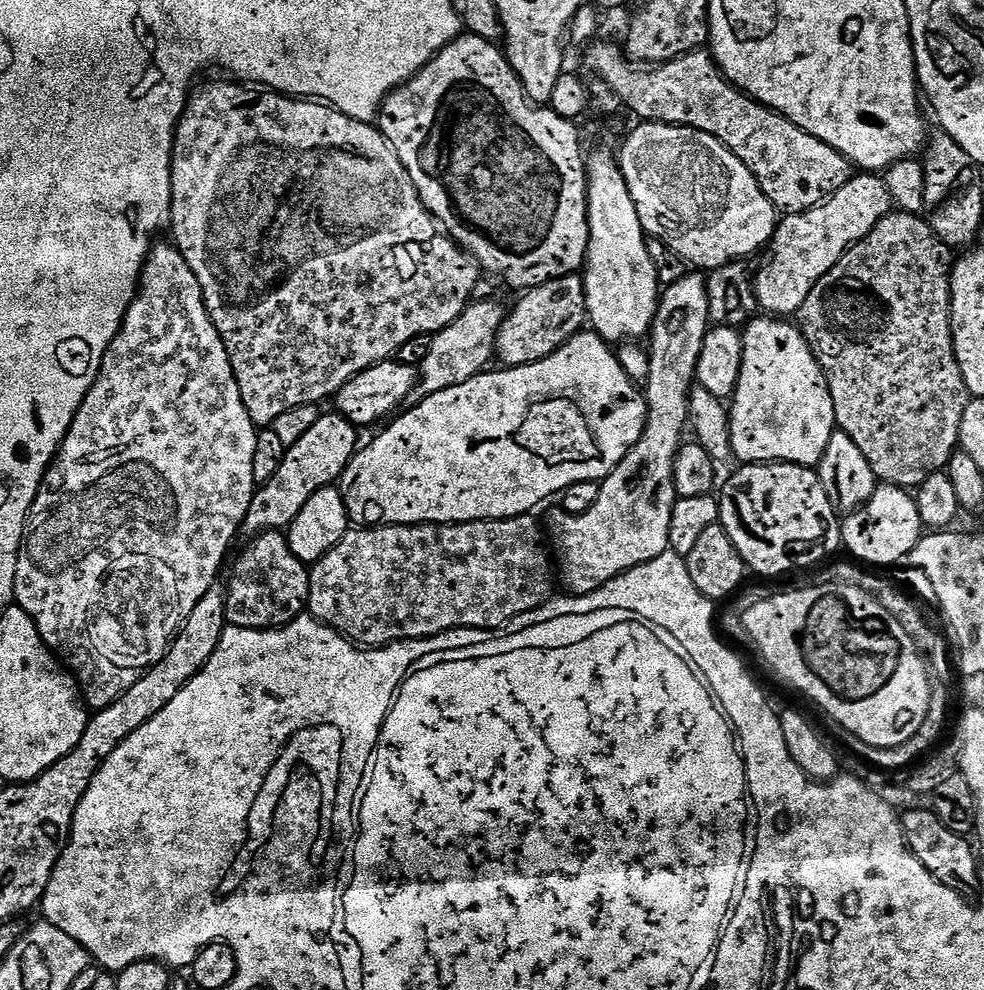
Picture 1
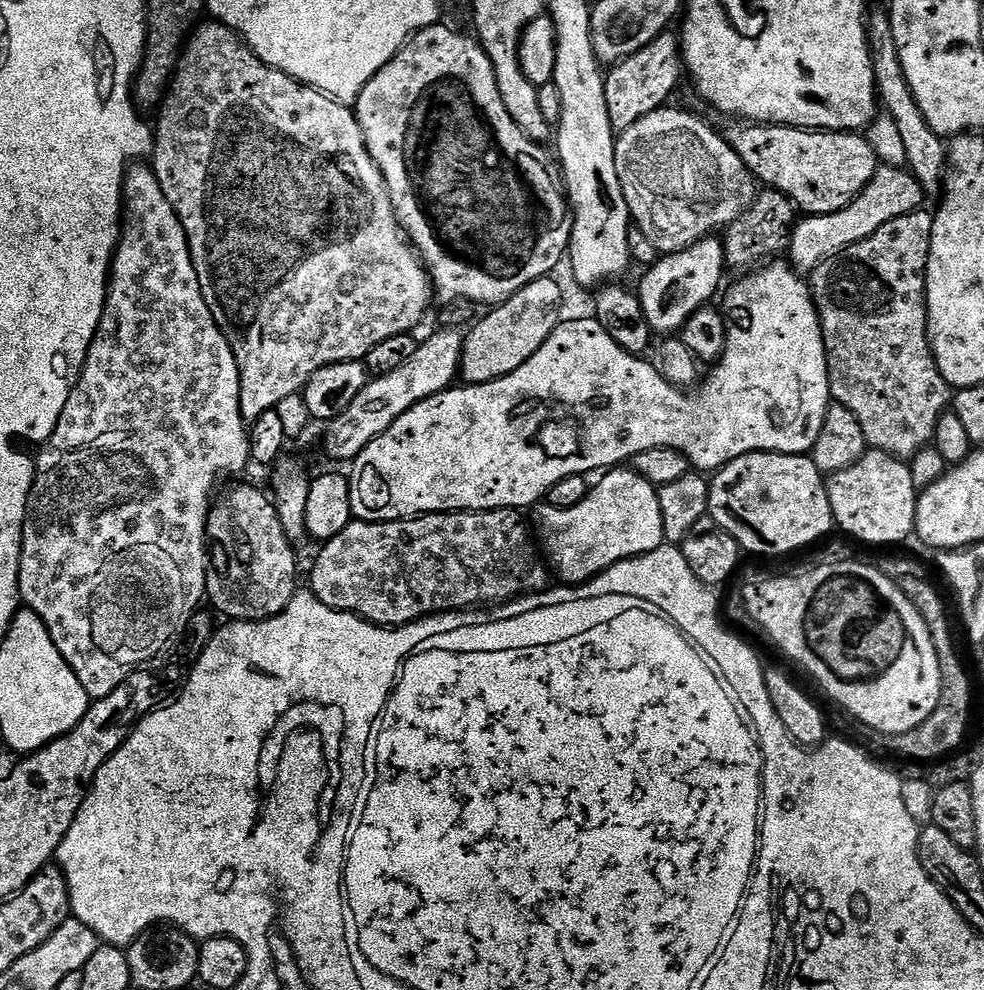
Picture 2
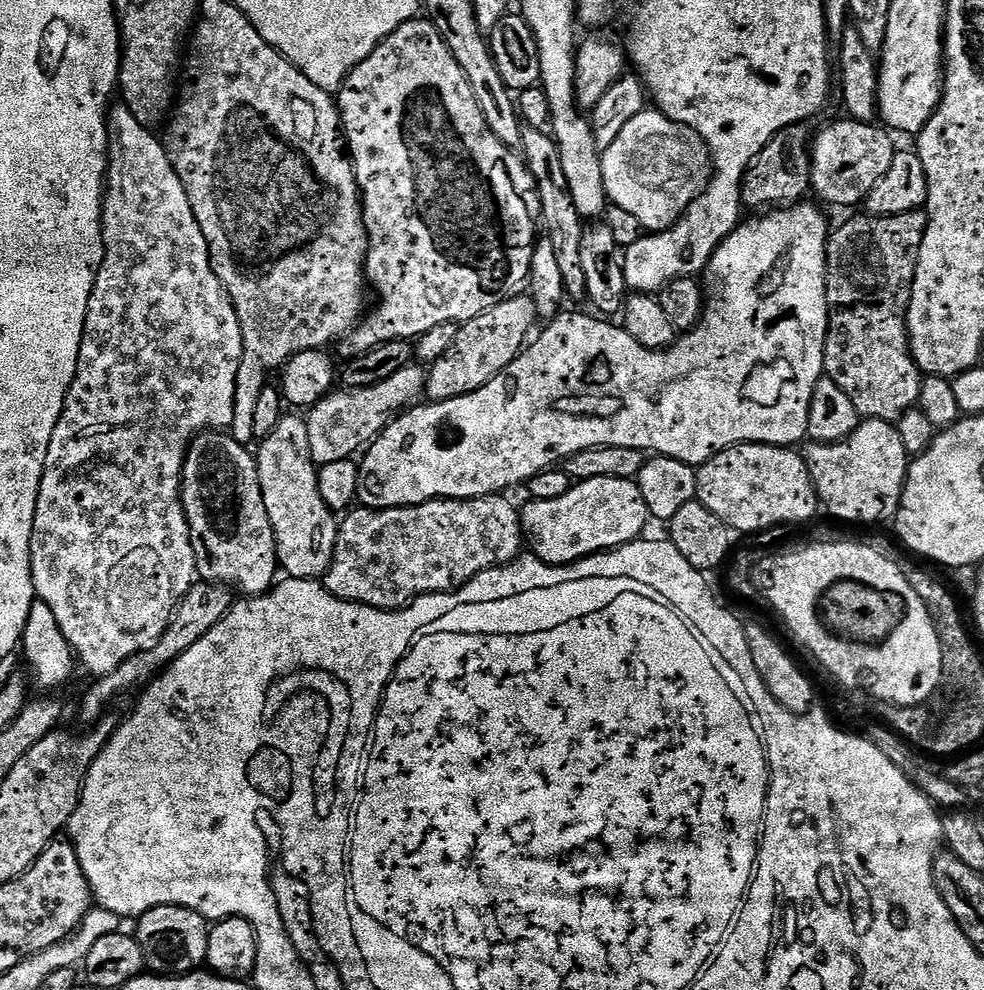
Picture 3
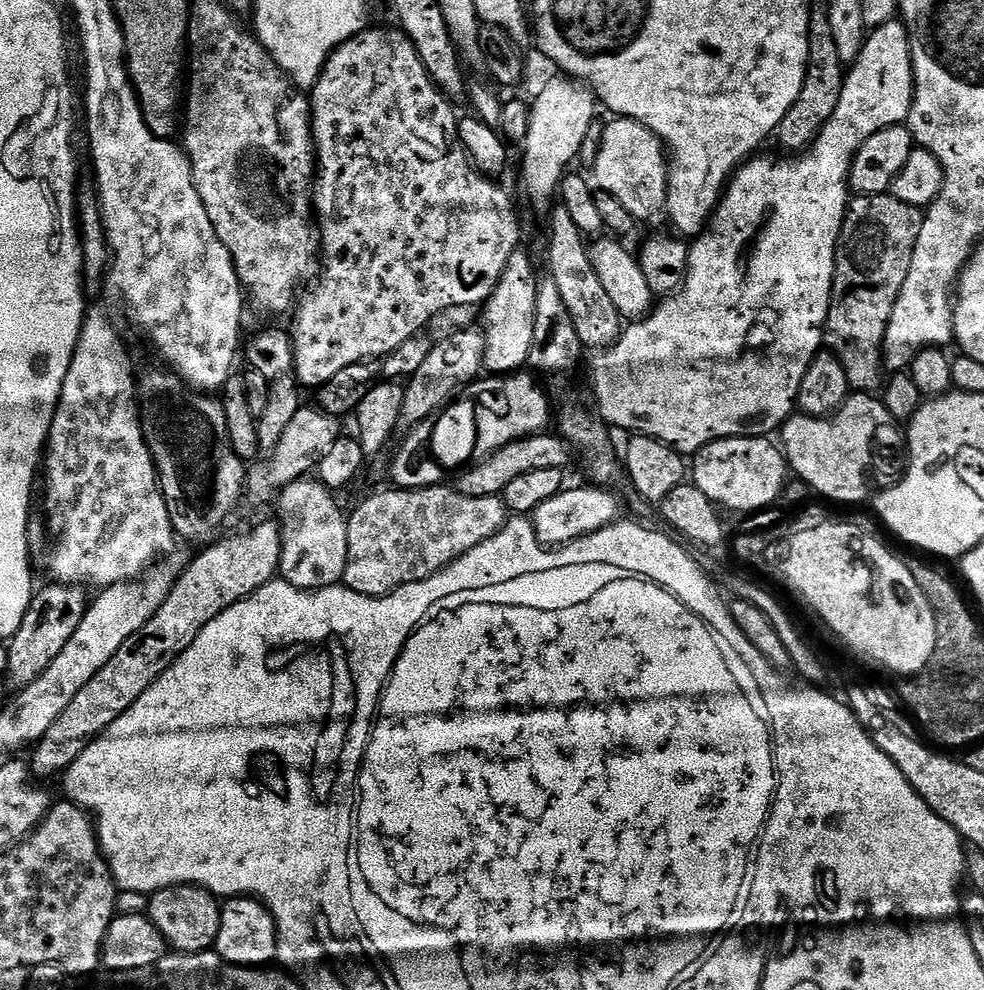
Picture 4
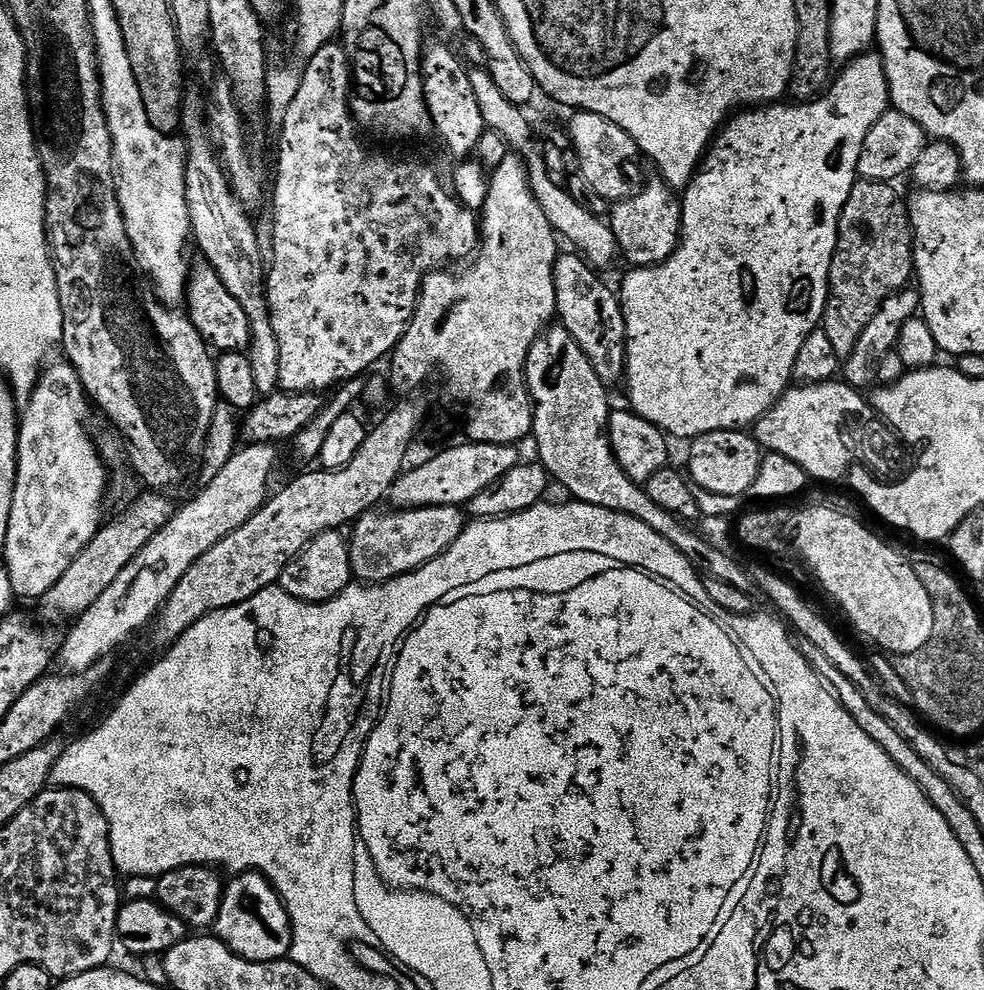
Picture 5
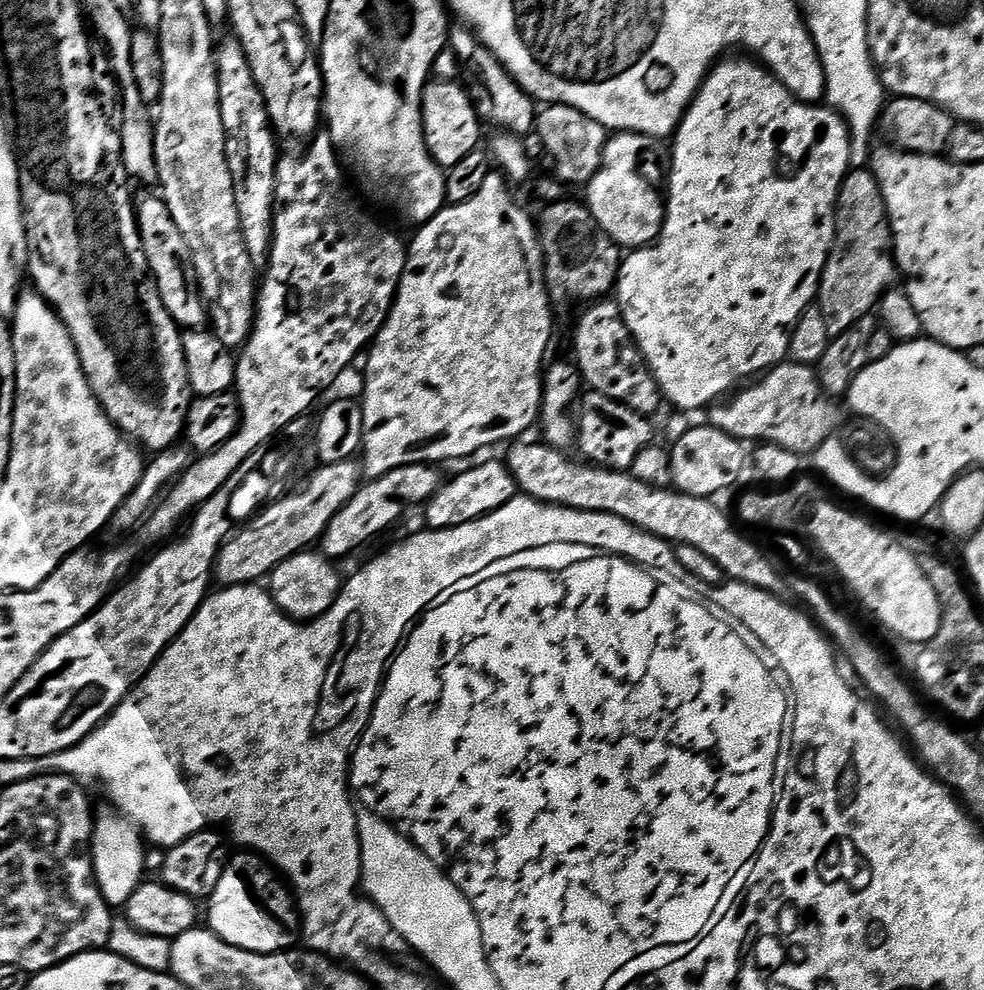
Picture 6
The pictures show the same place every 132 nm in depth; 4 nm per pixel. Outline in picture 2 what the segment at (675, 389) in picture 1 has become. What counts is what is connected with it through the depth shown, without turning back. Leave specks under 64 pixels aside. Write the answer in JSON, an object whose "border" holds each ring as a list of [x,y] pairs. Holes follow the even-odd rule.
{"border":[[[716,238],[699,240],[698,243],[691,244],[689,248],[681,252],[669,252],[661,255],[647,271],[649,272],[641,278],[640,288],[638,288],[641,308],[645,312],[646,322],[649,324],[653,333],[679,333],[681,329],[683,329],[684,323],[687,322],[699,308],[705,307],[705,305],[711,301],[708,299],[710,299],[716,291],[718,291],[717,293],[721,291],[720,279],[723,278],[724,272],[726,273],[724,245]],[[620,466],[608,470],[599,477],[597,484],[589,487],[586,498],[578,502],[578,506],[556,508],[544,502],[535,509],[534,536],[542,549],[543,559],[553,573],[560,575],[559,583],[564,586],[585,584],[593,576],[599,576],[610,566],[620,560],[628,560],[631,556],[641,556],[653,552],[655,548],[665,543],[662,530],[662,509],[658,507],[658,489],[646,478],[633,472],[631,467]]]}

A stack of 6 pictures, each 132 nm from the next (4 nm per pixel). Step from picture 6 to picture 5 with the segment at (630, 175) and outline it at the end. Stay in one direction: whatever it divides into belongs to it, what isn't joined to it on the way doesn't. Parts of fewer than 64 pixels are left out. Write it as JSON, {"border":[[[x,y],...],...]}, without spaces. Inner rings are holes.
{"border":[[[668,190],[663,191],[637,191],[631,198],[611,205],[610,223],[616,247],[619,255],[629,260],[632,268],[653,268],[656,264],[666,262],[680,245],[682,227],[680,204],[676,202],[672,204],[673,193]]]}

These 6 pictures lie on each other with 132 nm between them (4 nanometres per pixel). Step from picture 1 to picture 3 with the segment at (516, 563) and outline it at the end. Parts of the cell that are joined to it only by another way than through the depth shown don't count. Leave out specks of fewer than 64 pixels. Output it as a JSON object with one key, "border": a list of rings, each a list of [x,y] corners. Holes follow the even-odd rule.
{"border":[[[497,494],[479,496],[473,500],[431,500],[405,508],[353,507],[340,524],[340,537],[332,565],[322,577],[322,583],[339,600],[365,604],[384,612],[406,608],[418,596],[458,590],[478,574],[509,564],[521,555],[526,541],[524,528],[520,525],[520,514],[517,505],[504,499],[508,498]]]}

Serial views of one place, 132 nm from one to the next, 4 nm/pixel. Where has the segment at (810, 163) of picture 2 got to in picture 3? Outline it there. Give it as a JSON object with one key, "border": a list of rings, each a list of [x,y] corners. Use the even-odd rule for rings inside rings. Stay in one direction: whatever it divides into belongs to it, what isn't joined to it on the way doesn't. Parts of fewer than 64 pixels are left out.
{"border":[[[843,119],[829,128],[822,129],[817,136],[815,133],[811,141],[811,191],[817,192],[825,200],[825,205],[841,204],[842,207],[848,208],[851,204],[863,205],[870,190],[878,186],[881,178],[886,178],[886,170],[890,170],[890,164],[894,162],[898,145],[892,141],[891,131],[883,127],[876,128],[875,123],[864,124],[860,120]]]}

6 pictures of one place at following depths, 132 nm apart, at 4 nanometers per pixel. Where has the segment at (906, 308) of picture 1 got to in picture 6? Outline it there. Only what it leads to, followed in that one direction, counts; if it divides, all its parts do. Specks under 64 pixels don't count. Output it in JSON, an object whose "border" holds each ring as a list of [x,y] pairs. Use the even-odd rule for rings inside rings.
{"border":[[[868,168],[849,171],[836,200],[836,240],[832,243],[832,253],[828,255],[818,285],[818,307],[822,318],[826,318],[829,337],[841,336],[864,316],[873,315],[877,311],[881,296],[895,285],[892,283],[896,276],[898,277],[898,269],[892,250],[892,223],[888,220],[888,207],[882,198],[876,176]]]}

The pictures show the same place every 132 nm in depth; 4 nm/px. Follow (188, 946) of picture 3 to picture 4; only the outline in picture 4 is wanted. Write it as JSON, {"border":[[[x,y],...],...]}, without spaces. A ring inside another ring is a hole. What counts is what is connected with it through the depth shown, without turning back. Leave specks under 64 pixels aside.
{"border":[[[179,884],[163,888],[148,897],[149,920],[158,926],[169,949],[176,954],[198,954],[215,949],[218,930],[222,926],[221,901],[196,884]]]}

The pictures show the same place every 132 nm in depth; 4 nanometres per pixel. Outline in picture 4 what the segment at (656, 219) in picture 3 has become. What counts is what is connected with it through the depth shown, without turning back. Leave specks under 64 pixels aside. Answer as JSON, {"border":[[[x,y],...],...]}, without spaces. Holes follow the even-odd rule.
{"border":[[[612,118],[609,121],[604,124],[594,169],[594,176],[600,183],[599,191],[616,198],[636,222],[648,220],[666,204],[666,149],[649,128],[638,122],[623,118]]]}

